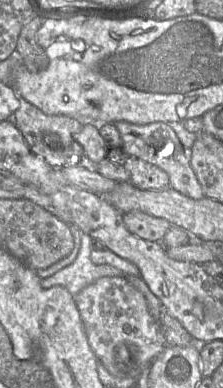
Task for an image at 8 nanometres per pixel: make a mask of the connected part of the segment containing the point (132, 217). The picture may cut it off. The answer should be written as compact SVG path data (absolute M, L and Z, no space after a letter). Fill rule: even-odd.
M139 211L124 213L122 218L124 225L132 234L153 242L161 242L167 230L172 226L163 218Z

